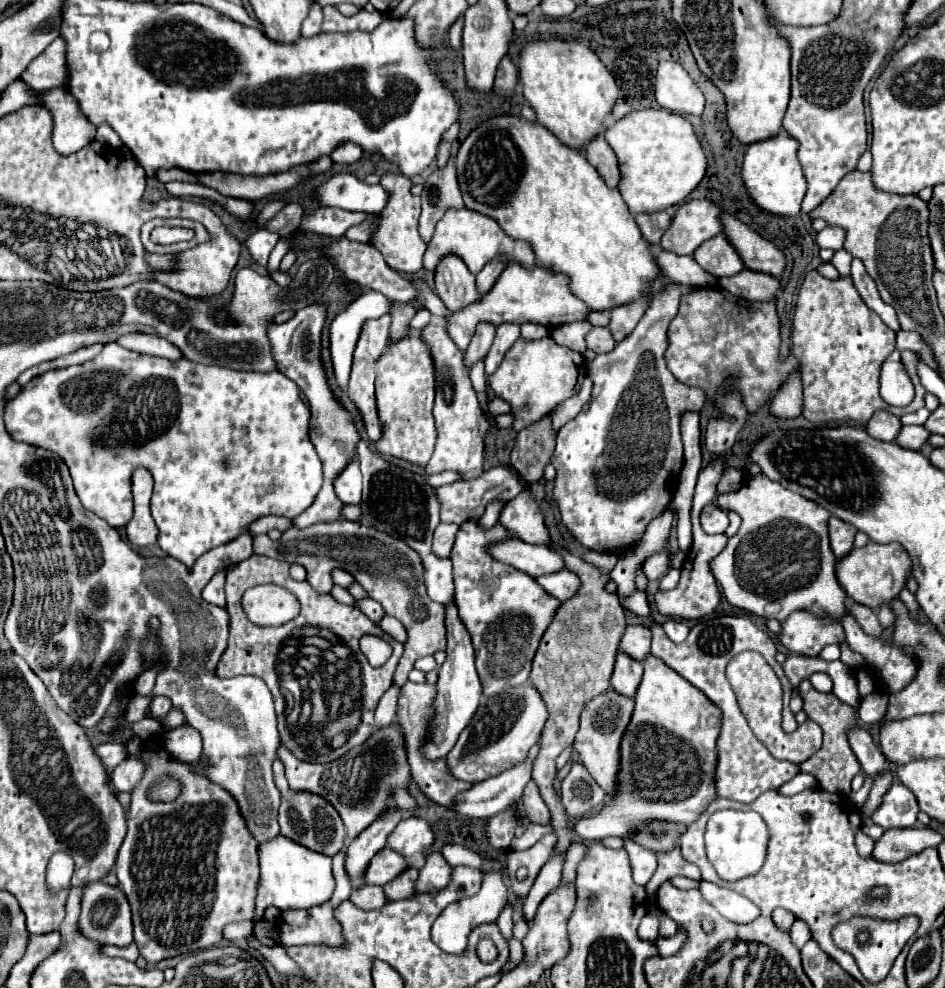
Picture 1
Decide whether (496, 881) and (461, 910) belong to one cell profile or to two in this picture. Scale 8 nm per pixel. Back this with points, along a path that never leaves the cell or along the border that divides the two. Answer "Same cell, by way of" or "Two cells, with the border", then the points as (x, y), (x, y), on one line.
Same cell, by way of (464, 910)

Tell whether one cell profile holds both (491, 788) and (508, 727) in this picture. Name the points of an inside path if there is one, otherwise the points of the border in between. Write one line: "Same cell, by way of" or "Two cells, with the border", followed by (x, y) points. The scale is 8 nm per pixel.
Two cells, with the border (474, 784), (490, 779), (490, 777), (498, 776), (500, 773), (506, 772), (506, 769), (511, 769), (514, 765), (521, 764), (529, 756), (531, 748)

